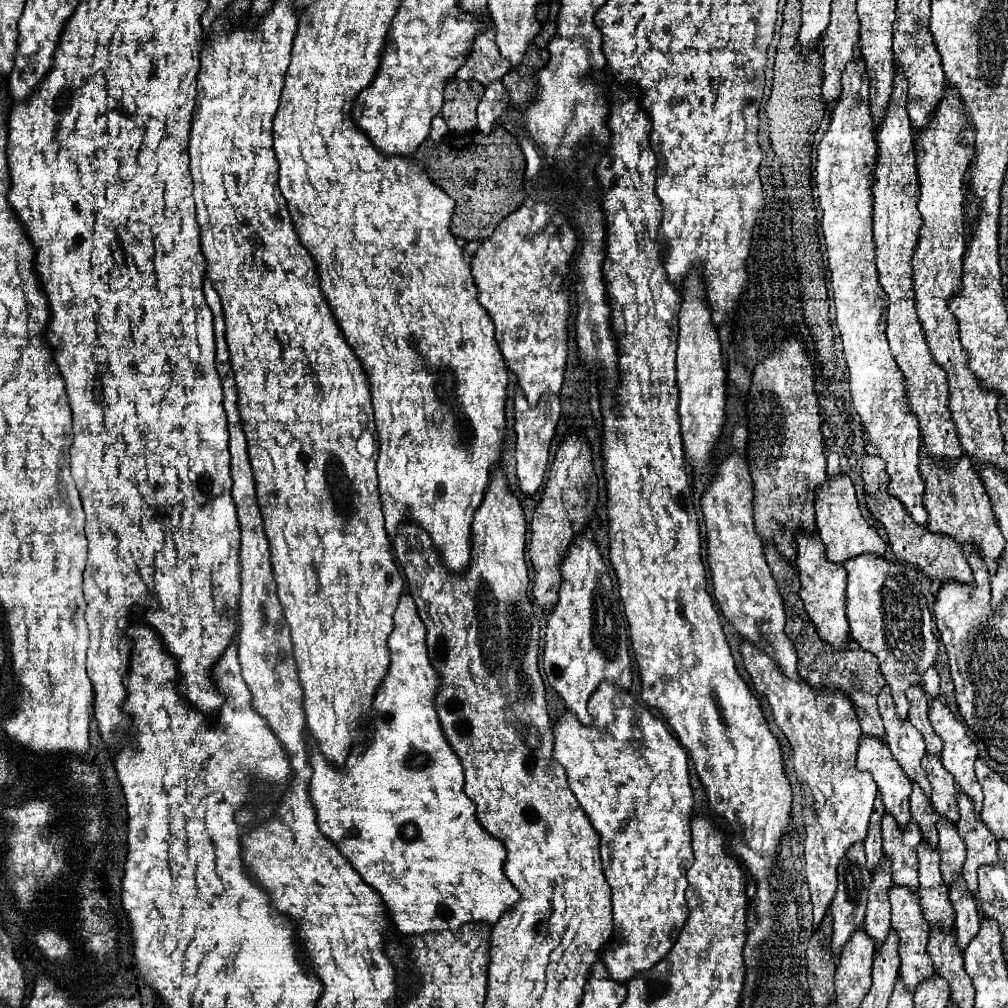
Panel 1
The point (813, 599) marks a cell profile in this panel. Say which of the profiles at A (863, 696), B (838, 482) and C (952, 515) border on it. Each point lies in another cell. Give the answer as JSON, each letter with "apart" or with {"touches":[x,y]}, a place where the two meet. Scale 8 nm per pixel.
{"A":{"touches":[811,619]},"B":{"touches":[824,550]},"C":"apart"}

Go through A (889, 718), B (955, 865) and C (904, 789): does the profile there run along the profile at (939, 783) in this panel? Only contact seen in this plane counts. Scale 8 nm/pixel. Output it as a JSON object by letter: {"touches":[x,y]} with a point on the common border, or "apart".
{"A":{"touches":[926,774]},"B":{"touches":[948,819]},"C":"apart"}

